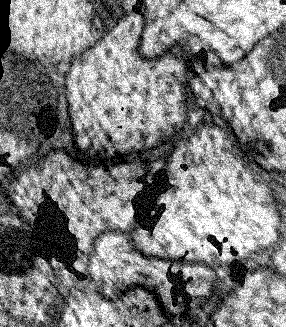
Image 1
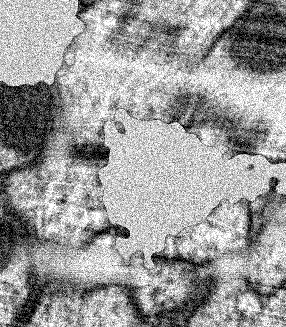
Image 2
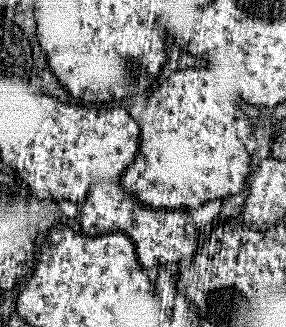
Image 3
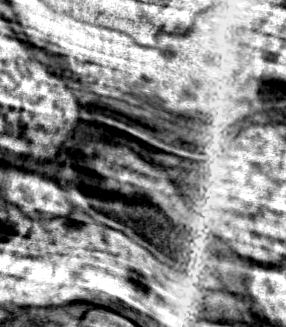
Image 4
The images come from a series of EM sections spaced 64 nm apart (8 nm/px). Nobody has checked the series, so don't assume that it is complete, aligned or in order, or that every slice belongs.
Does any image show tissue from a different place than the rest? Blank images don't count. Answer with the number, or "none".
4

